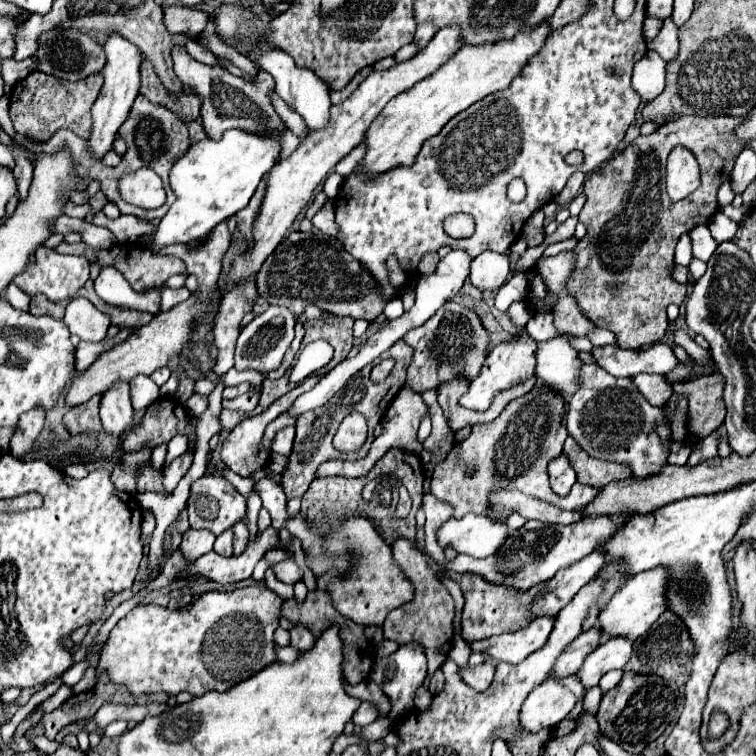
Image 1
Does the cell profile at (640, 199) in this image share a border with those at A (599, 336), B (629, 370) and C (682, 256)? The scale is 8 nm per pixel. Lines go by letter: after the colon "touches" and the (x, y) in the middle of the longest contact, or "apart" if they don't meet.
A: touches (609, 330)
B: touches (636, 348)
C: touches (675, 247)

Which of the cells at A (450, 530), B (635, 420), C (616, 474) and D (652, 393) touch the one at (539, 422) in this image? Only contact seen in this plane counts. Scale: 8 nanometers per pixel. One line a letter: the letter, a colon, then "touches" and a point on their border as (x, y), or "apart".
A: touches (469, 513)
B: touches (564, 420)
C: touches (589, 484)
D: apart

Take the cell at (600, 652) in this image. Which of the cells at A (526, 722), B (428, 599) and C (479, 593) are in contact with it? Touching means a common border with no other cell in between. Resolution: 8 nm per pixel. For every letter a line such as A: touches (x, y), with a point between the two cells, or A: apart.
A: touches (579, 682)
B: apart
C: apart

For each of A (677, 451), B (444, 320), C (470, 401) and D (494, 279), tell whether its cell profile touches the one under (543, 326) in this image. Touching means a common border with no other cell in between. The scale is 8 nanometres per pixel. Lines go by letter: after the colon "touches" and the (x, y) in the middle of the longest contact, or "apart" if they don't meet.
A: apart
B: apart
C: touches (530, 336)
D: apart

